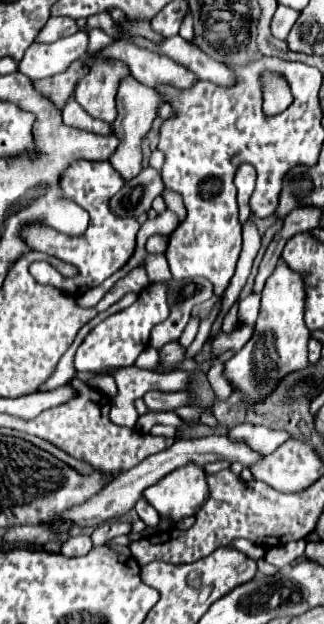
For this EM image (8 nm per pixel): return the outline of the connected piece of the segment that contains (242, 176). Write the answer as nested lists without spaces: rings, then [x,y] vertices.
[[[244,162],[238,168],[234,182],[236,182],[236,188],[238,188],[239,220],[243,225],[251,215],[249,202],[256,184],[256,170],[254,170],[254,166]]]

